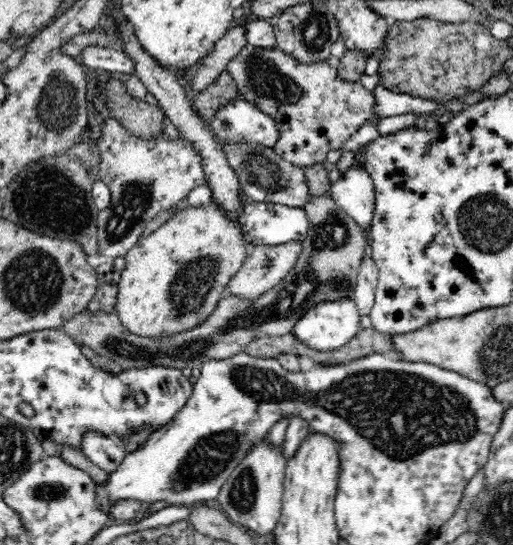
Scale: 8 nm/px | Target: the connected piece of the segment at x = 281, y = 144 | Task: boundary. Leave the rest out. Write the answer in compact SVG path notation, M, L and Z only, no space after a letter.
M246 43L240 53L226 65L226 72L236 83L238 96L262 113L272 117L278 123L279 138L273 150L284 161L301 167L309 167L316 163L326 163L330 150L337 150L348 141L358 129L365 124L378 125L376 119L376 99L374 92L366 90L360 81L346 82L339 80L336 74L335 60L321 60L311 63L302 63L296 57L282 52L278 47L264 49Z

